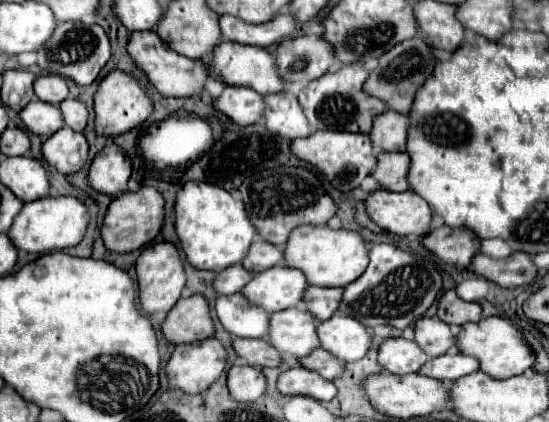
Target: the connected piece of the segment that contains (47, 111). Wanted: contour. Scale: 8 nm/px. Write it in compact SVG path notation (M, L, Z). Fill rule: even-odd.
M39 99L31 101L21 113L19 113L23 125L35 133L35 135L41 135L43 139L47 139L51 133L59 131L63 127L63 117L61 117L61 111L55 107L55 105L49 105L49 103L43 103Z

